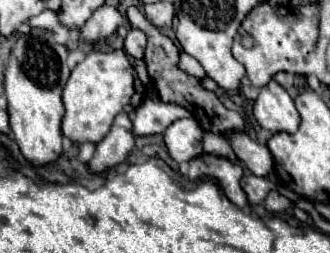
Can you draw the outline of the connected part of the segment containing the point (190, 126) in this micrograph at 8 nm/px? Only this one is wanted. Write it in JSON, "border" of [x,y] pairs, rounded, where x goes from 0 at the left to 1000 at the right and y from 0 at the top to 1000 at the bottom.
{"border":[[[545,470],[503,510],[497,565],[515,621],[533,644],[558,644],[612,613],[612,534],[618,518],[588,470]]]}

